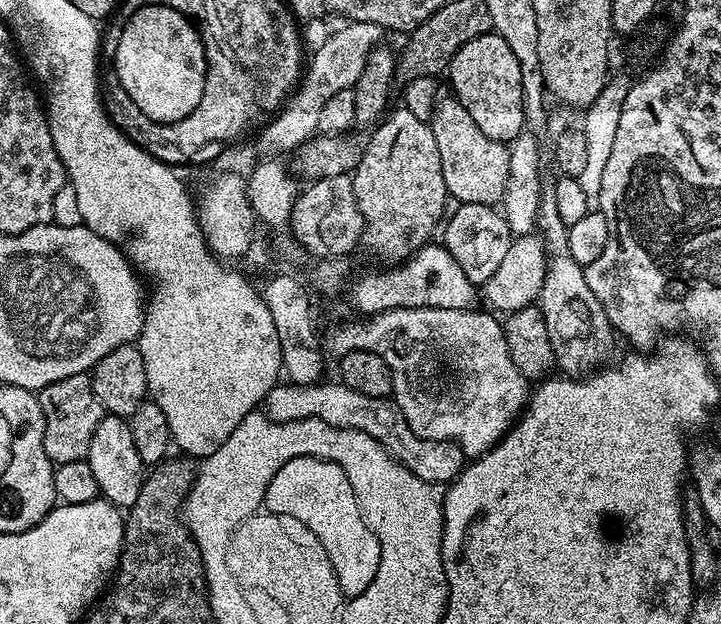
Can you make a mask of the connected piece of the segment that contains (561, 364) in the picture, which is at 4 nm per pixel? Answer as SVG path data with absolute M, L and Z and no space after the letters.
M550 180L540 185L537 231L546 243L548 260L547 274L543 279L537 305L546 322L546 332L551 349L554 350L557 369L560 368L564 371L561 373L568 376L580 376L601 369L613 359L612 351L616 348L618 336L598 298L594 297L586 285L583 265L574 261L570 254L568 227L559 217L555 189L555 183Z

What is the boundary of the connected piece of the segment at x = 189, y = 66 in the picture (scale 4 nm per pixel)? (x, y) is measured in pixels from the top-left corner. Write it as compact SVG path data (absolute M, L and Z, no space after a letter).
M159 4L138 8L125 23L118 41L114 80L134 98L134 106L155 123L173 124L202 102L208 63L195 24L187 16Z

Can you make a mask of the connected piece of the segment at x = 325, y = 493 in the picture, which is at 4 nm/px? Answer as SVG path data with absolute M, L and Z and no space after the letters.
M313 456L291 459L271 479L264 505L271 515L292 517L314 533L330 558L345 597L358 598L369 588L378 572L381 544L362 518L353 487L340 466Z

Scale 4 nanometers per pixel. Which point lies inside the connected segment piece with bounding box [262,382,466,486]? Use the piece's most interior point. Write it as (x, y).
(439, 462)

